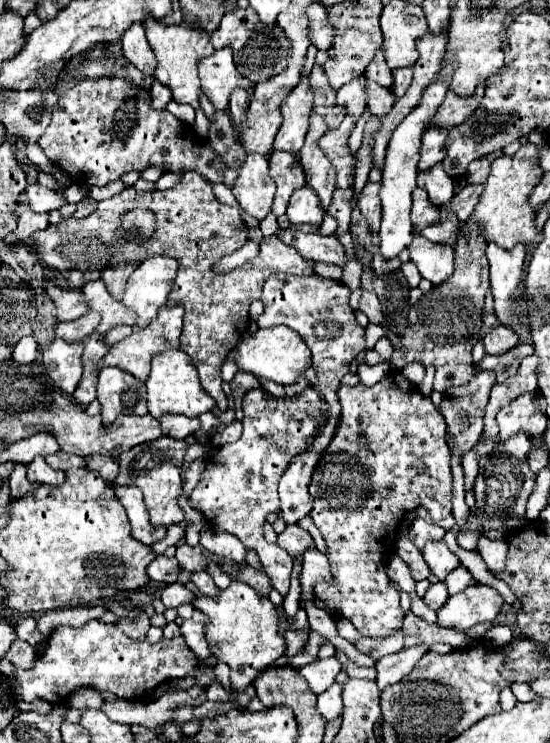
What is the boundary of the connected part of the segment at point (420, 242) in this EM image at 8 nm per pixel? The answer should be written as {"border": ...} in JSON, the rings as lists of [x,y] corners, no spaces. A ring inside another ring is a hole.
{"border":[[[419,233],[413,235],[413,243],[409,245],[411,261],[415,261],[423,279],[433,285],[443,283],[453,273],[453,247],[443,243],[431,243]]]}

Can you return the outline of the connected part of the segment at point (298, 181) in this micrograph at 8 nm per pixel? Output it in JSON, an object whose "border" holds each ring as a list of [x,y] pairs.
{"border":[[[273,151],[269,155],[269,175],[277,183],[277,193],[271,211],[281,217],[287,209],[291,193],[305,185],[305,175],[297,157],[287,151]]]}

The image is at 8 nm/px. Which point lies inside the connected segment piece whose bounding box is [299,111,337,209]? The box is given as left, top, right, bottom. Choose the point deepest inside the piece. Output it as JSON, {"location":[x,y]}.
{"location":[321,174]}

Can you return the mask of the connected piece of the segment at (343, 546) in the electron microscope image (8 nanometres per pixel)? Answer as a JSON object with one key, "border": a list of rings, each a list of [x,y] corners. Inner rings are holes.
{"border":[[[389,373],[385,375],[385,379],[381,379],[379,383],[375,383],[373,387],[367,387],[363,383],[355,385],[355,387],[349,387],[349,385],[341,385],[339,389],[339,401],[341,401],[341,423],[337,427],[337,435],[333,437],[333,441],[349,441],[349,453],[331,453],[331,451],[325,451],[323,457],[319,459],[319,465],[313,473],[313,479],[311,479],[311,487],[309,487],[309,493],[313,499],[313,511],[311,511],[311,519],[315,521],[317,529],[321,531],[325,543],[327,543],[327,559],[331,563],[331,573],[333,573],[333,583],[319,583],[315,587],[315,597],[325,601],[329,605],[331,611],[337,611],[341,613],[345,619],[349,619],[355,629],[363,635],[363,637],[371,637],[371,639],[385,639],[389,635],[393,635],[395,631],[401,629],[403,625],[403,617],[405,613],[401,611],[401,605],[399,605],[399,591],[397,587],[389,581],[387,573],[385,573],[385,561],[383,559],[389,559],[393,555],[393,543],[395,543],[395,531],[397,531],[397,525],[399,525],[399,517],[403,517],[407,511],[415,509],[415,507],[423,506],[430,513],[434,522],[438,522],[447,517],[451,513],[451,481],[453,481],[453,475],[451,475],[451,453],[447,449],[447,443],[445,443],[445,419],[441,415],[441,411],[431,403],[429,397],[421,395],[417,389],[411,389],[411,391],[401,391],[397,385],[411,385],[401,373]]]}

